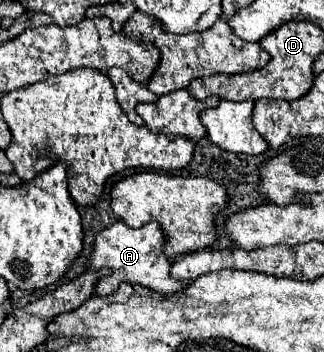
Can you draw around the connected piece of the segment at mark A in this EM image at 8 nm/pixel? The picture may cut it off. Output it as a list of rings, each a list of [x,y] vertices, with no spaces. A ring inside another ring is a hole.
[[[116,222],[96,234],[94,248],[88,258],[88,270],[110,270],[110,274],[100,278],[100,294],[114,292],[122,282],[142,284],[160,294],[174,294],[186,284],[170,278],[170,260],[162,252],[164,234],[156,222],[148,222],[142,228],[128,228],[124,222]]]

